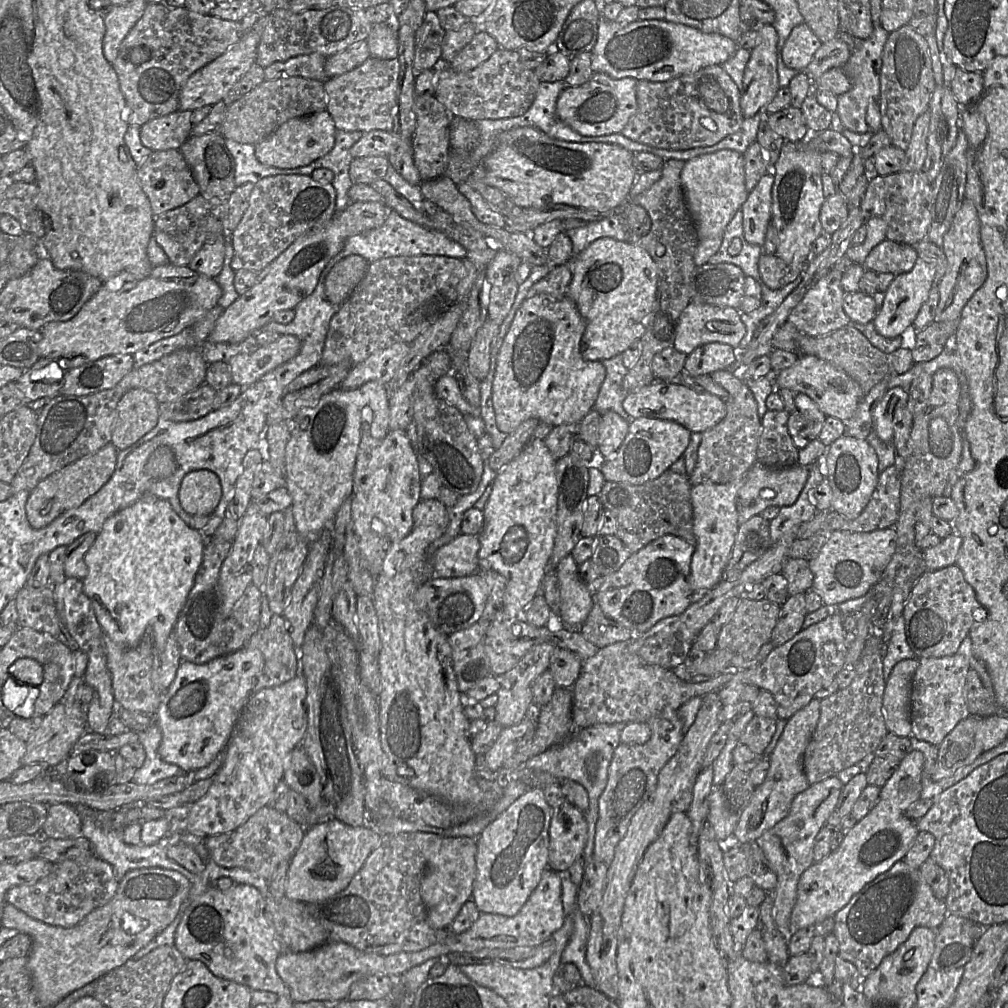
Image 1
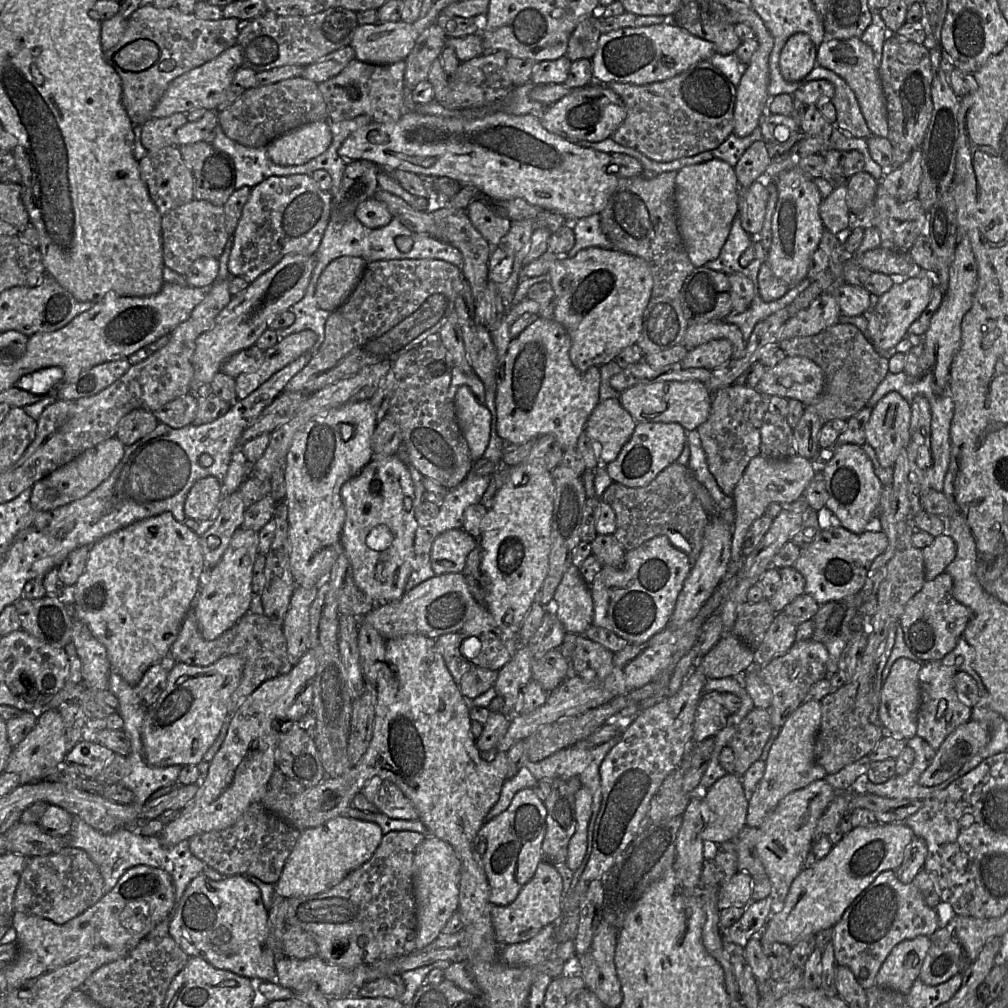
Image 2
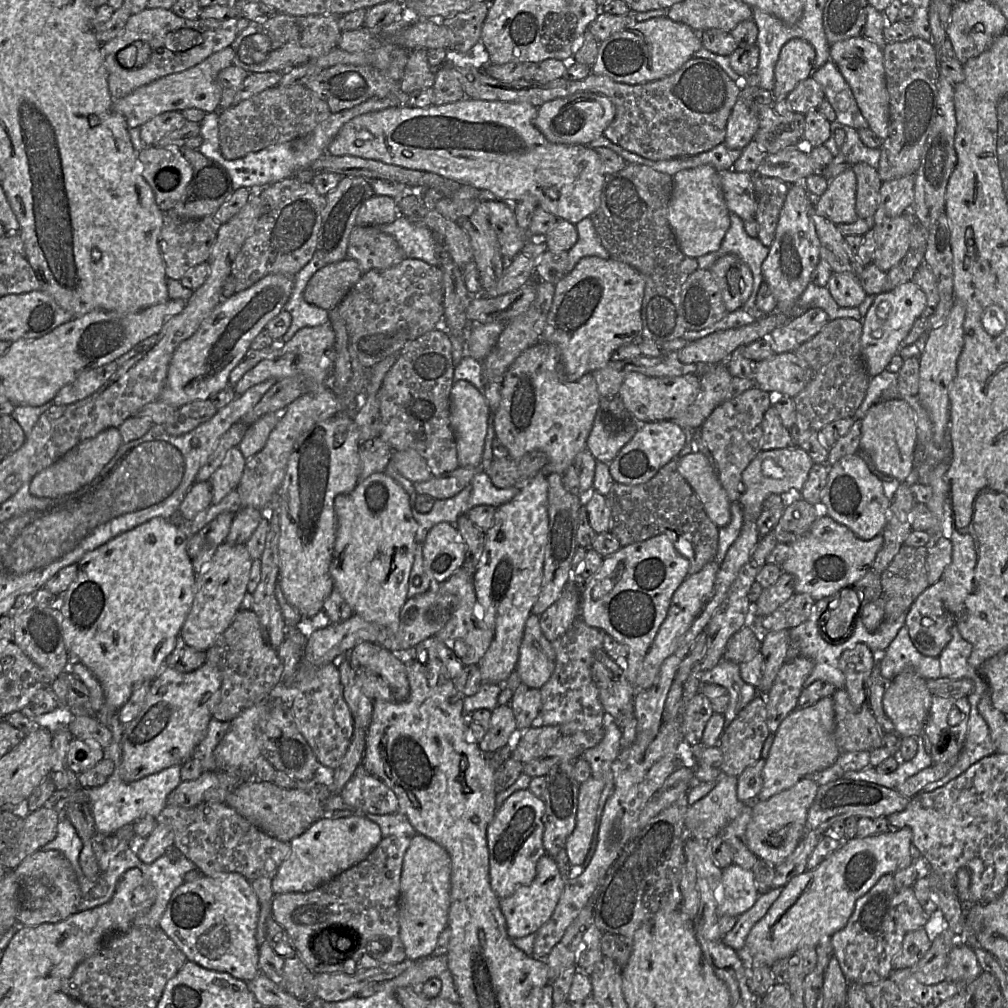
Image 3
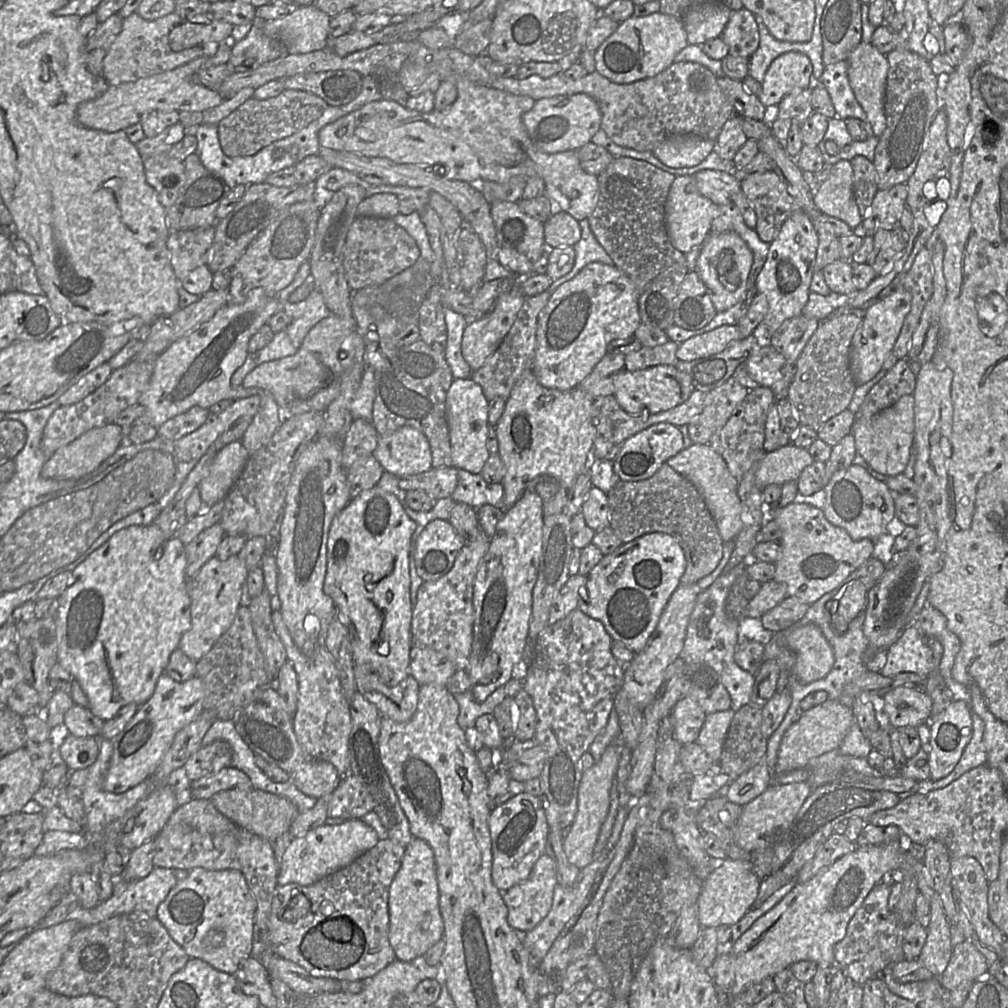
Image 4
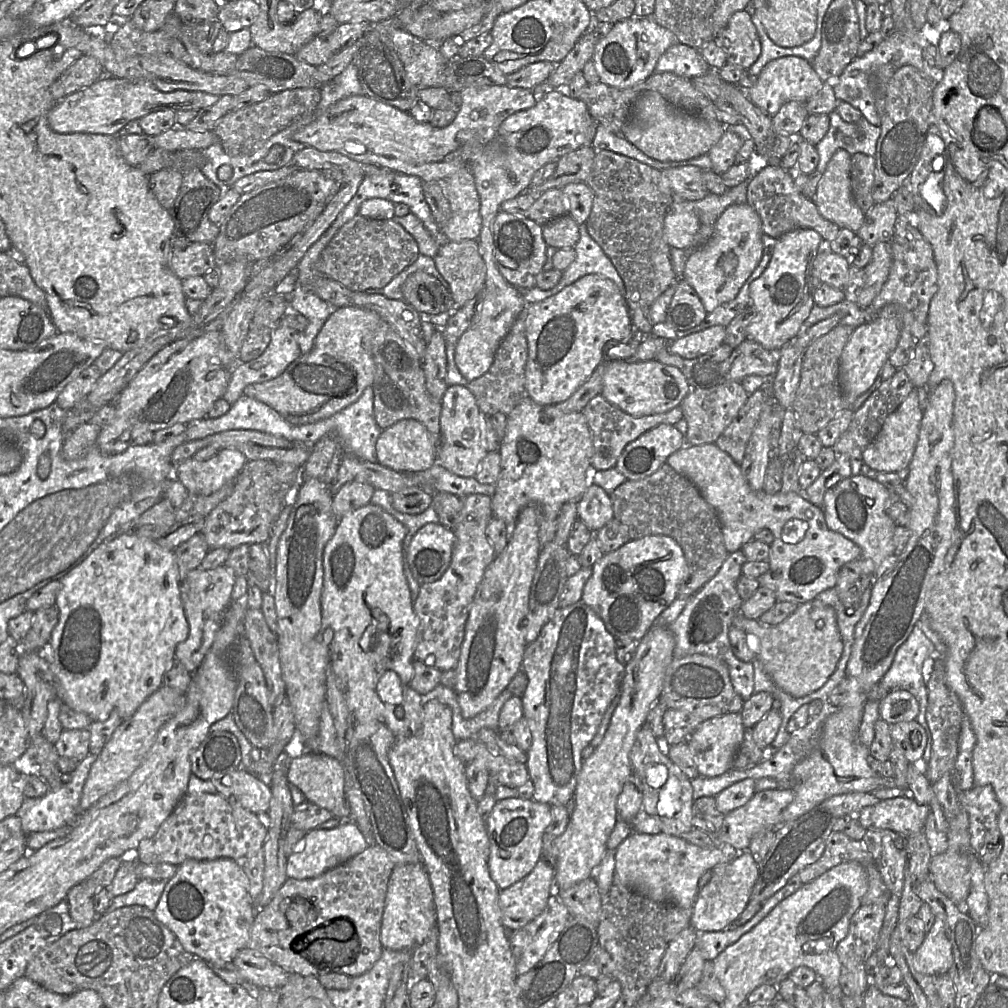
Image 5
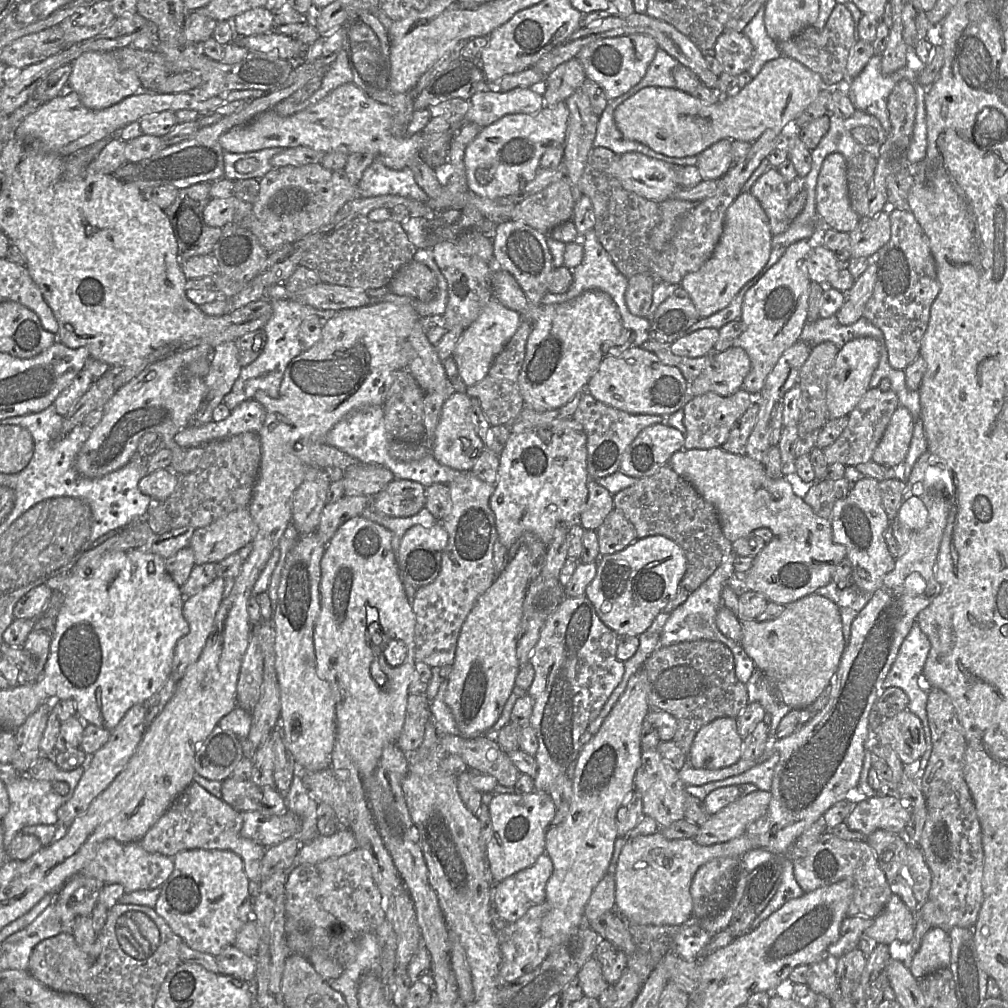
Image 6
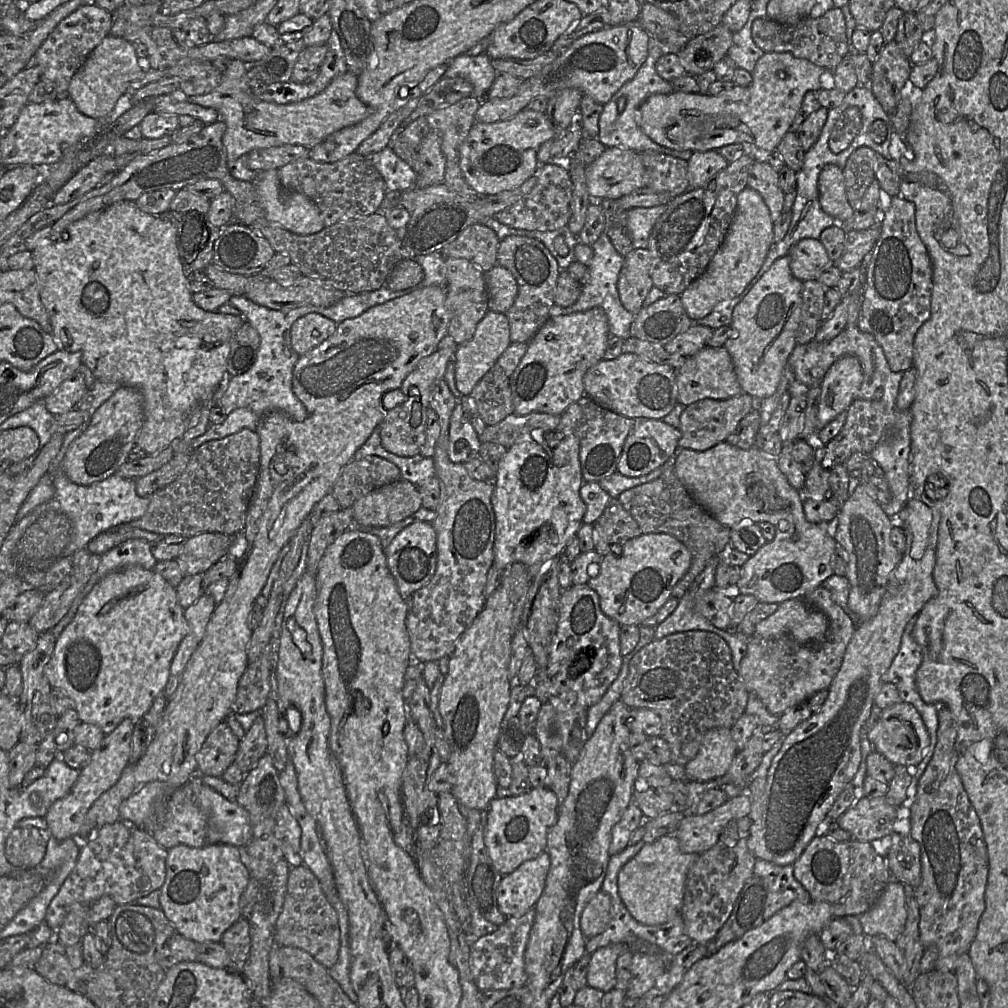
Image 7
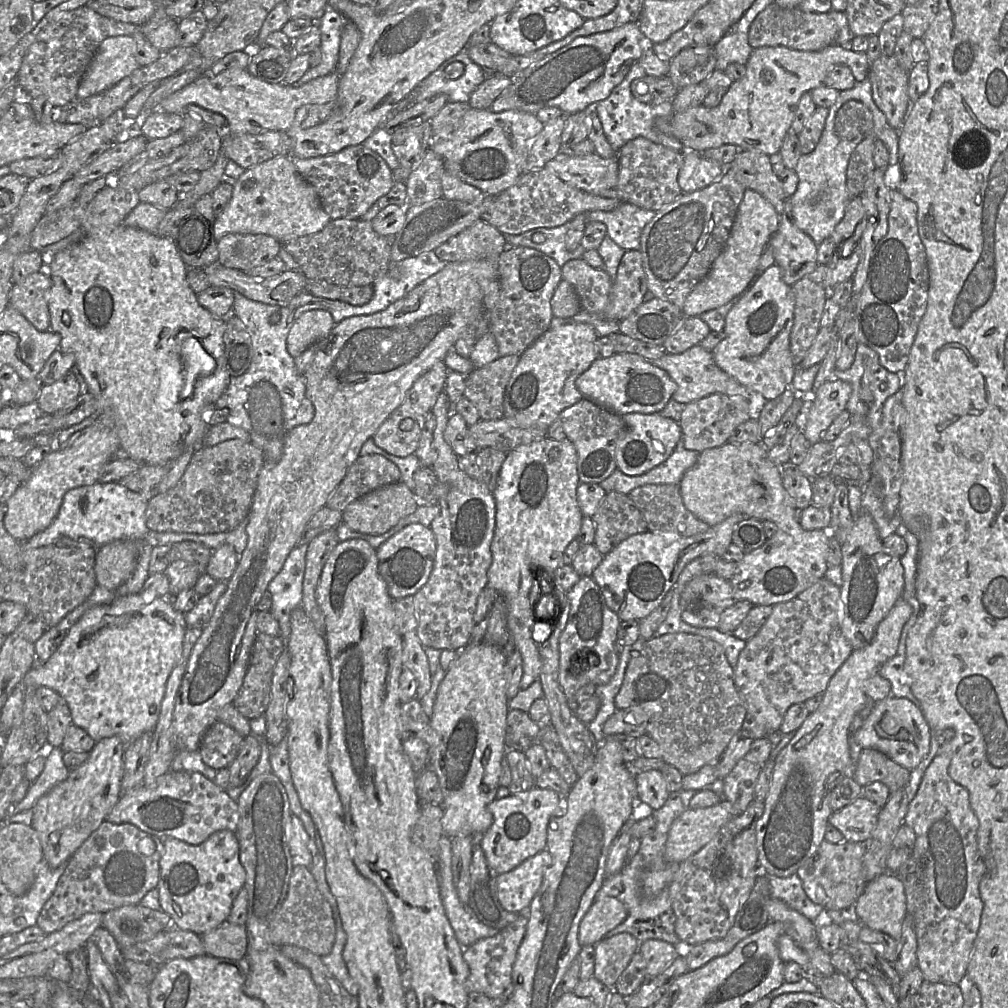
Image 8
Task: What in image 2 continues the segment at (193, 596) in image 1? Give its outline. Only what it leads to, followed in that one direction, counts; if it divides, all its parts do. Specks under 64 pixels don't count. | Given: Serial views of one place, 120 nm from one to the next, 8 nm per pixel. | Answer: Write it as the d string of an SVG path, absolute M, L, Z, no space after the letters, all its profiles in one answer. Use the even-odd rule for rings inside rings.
M190 610L183 620L176 641L171 646L170 654L176 663L209 666L227 654L234 634L235 628L231 628L215 640L204 639L197 618L193 610Z

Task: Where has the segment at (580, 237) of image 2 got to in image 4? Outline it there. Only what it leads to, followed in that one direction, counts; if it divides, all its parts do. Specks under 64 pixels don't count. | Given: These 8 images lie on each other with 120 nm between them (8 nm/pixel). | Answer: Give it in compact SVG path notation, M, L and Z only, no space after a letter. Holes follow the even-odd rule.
M588 218L579 221L581 228L581 238L573 246L575 251L575 262L569 273L554 281L547 289L548 292L554 291L563 283L574 278L586 265L591 262L601 262L614 265L612 258L596 240L589 224Z

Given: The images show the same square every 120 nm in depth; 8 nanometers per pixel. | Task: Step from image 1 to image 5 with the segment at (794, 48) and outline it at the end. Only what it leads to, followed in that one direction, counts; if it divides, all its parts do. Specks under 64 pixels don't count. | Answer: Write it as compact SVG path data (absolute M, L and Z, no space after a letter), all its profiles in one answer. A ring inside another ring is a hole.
M786 56L767 63L757 76L756 84L749 90L744 91L755 106L765 114L773 117L787 102L806 103L820 91L823 83L809 61L798 56Z

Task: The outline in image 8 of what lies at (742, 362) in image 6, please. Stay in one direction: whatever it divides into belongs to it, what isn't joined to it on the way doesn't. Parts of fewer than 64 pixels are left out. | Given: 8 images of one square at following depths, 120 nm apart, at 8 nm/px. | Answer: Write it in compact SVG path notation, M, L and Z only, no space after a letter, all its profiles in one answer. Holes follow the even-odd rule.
M699 344L683 353L666 353L658 359L649 361L652 361L655 366L666 371L670 378L676 383L677 389L673 393L672 399L679 403L688 404L711 394L742 396L748 401L751 398L751 391L740 384L735 378L721 370L715 364L712 352L705 350Z

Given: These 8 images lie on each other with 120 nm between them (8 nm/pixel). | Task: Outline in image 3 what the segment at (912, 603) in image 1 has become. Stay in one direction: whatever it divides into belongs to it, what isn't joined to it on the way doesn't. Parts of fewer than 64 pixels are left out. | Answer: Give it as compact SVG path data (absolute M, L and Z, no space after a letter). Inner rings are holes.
M938 581L922 592L908 609L905 626L915 648L928 657L939 657L952 638L951 629L956 624L955 617L949 612L942 600L943 582Z

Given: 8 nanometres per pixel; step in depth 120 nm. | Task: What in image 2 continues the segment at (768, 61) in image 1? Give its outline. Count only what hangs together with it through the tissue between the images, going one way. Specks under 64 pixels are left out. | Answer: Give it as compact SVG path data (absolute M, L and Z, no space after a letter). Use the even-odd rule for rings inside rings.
M749 9L745 12L729 11L727 13L727 22L733 25L745 23L746 25L750 26L755 33L755 39L759 43L759 46L752 55L736 90L733 134L738 137L746 137L759 126L759 118L764 108L768 105L770 99L772 98L768 94L768 84L769 57L774 46L774 39L766 28L762 19L753 9Z

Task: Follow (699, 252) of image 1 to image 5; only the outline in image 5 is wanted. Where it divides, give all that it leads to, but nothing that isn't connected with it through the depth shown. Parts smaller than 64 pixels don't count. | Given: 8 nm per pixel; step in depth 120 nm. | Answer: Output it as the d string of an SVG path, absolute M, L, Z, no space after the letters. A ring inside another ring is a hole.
M672 201L663 225L664 240L669 247L694 250L692 244L701 225L694 206L695 201Z

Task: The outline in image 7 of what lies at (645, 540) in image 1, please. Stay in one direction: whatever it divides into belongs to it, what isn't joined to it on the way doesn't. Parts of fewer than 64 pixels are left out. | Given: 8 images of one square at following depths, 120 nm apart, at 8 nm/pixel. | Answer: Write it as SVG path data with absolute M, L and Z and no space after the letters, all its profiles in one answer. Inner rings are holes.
M678 449L663 464L663 473L655 480L635 486L622 492L618 500L638 523L642 534L666 533L682 542L691 553L688 571L674 586L666 603L653 616L643 621L643 626L656 627L661 624L678 606L681 597L704 570L707 564L730 547L730 531L705 511L690 495L674 471Z

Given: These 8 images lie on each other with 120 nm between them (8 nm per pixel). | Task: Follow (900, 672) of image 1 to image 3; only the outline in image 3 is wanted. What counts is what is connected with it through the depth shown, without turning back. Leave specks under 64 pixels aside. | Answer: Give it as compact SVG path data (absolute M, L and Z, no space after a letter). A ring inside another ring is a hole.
M905 670L887 684L883 709L902 737L917 737L924 730L933 697L926 681Z

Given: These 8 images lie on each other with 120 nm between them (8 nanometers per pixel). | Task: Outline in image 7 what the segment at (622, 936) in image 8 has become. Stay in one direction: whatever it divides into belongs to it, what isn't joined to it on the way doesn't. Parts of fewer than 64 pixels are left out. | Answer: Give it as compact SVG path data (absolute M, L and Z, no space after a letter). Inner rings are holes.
M623 943L609 944L596 950L591 956L587 985L604 993L614 989L617 959L627 950L627 945Z

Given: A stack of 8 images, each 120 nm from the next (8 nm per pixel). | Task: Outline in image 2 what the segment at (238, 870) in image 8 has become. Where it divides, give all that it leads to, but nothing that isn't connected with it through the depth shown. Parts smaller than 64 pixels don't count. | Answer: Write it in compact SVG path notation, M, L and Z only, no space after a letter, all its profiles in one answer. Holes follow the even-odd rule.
M200 873L188 885L177 904L169 934L189 957L200 957L217 969L264 982L275 982L277 979L277 957L267 945L268 910L263 904L260 889L246 877L225 877L215 881Z

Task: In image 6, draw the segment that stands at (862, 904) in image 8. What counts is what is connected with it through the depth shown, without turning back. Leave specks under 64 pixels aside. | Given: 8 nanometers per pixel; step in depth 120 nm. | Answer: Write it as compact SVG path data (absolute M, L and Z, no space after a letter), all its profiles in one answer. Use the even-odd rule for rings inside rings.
M892 893L885 909L874 918L864 935L880 944L890 945L895 940L910 943L915 924L916 914L906 907L899 896Z

